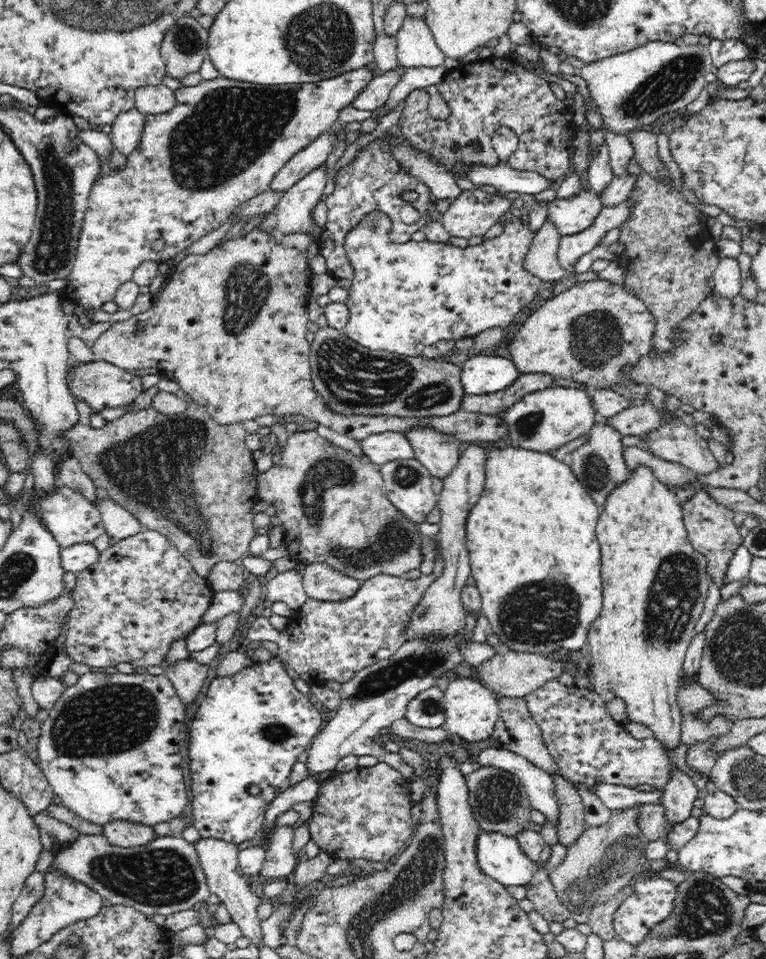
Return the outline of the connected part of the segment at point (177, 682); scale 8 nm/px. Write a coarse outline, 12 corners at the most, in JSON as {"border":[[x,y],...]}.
{"border":[[195,660],[165,668],[176,694],[192,704],[208,676]]}

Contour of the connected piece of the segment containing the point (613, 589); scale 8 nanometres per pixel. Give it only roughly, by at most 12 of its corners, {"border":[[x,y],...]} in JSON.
{"border":[[647,466],[596,526],[587,685],[669,752],[711,581]]}

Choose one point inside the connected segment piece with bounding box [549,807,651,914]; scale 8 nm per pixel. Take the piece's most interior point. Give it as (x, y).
(603, 860)

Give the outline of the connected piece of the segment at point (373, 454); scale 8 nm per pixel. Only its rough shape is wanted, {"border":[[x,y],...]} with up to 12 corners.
{"border":[[381,432],[360,441],[364,458],[381,466],[415,458],[406,435]]}

